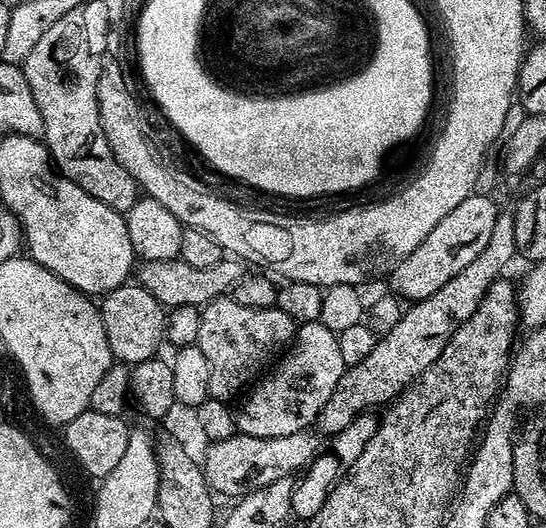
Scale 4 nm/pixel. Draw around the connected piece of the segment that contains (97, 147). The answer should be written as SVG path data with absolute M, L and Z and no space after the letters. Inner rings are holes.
M55 23L41 35L37 45L22 61L21 68L29 83L29 91L33 91L35 106L37 111L41 111L42 140L55 168L63 176L89 191L93 199L101 199L101 203L125 215L137 199L137 186L133 175L129 175L129 171L125 171L125 167L121 167L113 155L109 139L105 139L99 108L95 106L97 71L75 69L71 61L79 61L79 57L67 57L67 53L59 53L59 25ZM51 57L55 57L55 61L51 61Z

